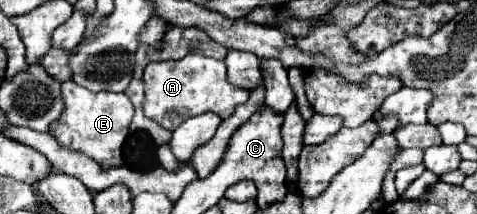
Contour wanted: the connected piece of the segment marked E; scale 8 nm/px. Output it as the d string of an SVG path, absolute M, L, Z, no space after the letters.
M74 80L62 84L64 94L64 114L52 124L50 134L64 146L72 146L72 150L80 150L96 158L96 162L104 162L104 166L120 166L122 160L122 146L128 136L128 124L134 116L134 106L126 94L114 92L90 92L78 86Z

